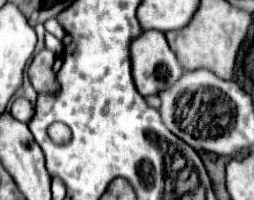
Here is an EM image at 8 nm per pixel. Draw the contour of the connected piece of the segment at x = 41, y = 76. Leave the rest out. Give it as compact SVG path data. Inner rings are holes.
M41 50L39 54L35 54L33 62L27 68L29 80L38 94L51 94L59 90L57 74L53 72L53 62L55 62L55 54L49 50Z

